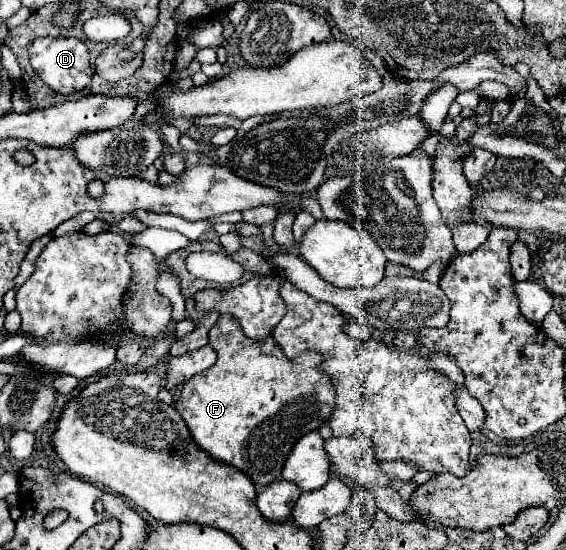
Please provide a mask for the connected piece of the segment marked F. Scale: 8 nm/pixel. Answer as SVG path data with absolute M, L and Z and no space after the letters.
M233 315L219 317L215 327L209 331L209 345L217 353L215 365L209 367L211 373L201 373L189 379L181 389L175 409L187 421L187 427L199 447L209 451L209 455L215 455L215 459L249 473L255 485L263 487L281 475L281 467L293 445L305 433L317 431L329 421L335 409L335 379L321 369L323 357L317 351L303 351L295 359L287 359L271 335L261 341L243 335L239 319Z

